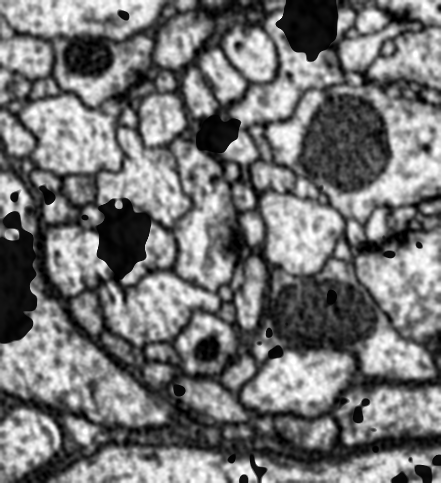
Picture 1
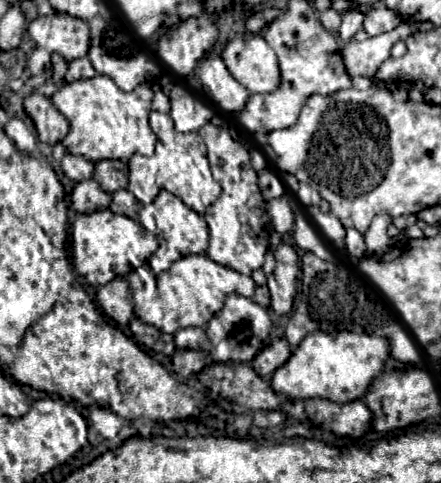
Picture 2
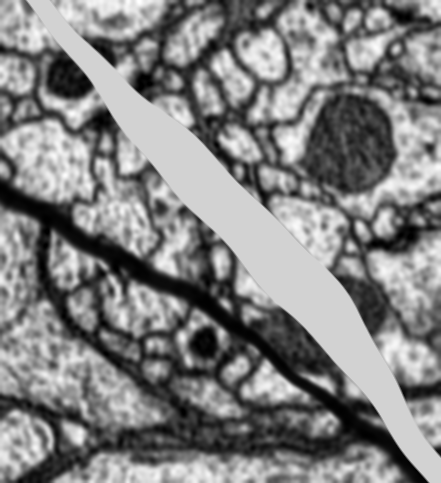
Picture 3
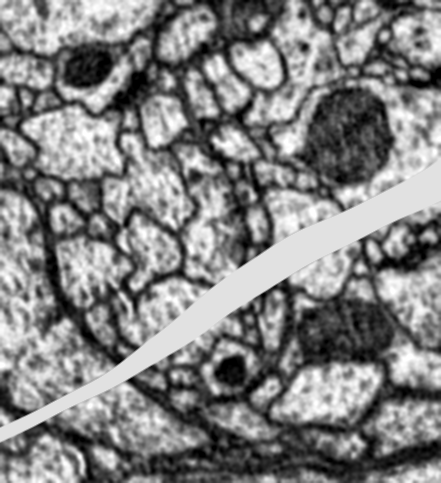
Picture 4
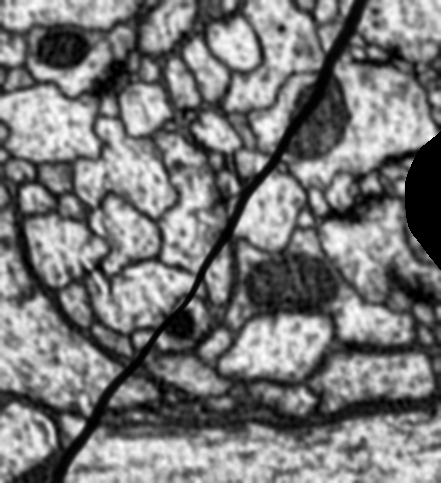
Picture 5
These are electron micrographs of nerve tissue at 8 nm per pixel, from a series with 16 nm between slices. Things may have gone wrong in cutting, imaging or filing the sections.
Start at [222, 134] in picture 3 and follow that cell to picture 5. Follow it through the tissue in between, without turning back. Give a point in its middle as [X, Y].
[211, 131]

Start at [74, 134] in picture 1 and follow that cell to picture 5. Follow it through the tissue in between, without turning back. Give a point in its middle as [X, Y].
[46, 127]

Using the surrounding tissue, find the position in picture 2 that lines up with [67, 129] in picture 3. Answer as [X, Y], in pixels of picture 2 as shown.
[120, 89]

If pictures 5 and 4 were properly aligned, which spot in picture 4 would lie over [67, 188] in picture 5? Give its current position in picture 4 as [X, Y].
[95, 207]

